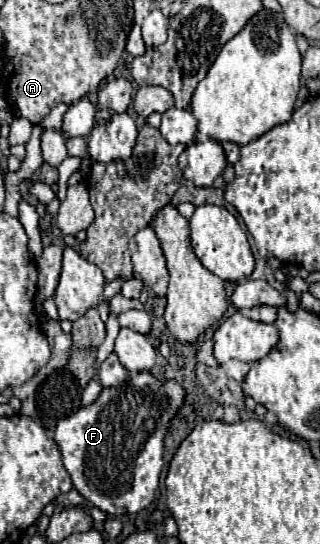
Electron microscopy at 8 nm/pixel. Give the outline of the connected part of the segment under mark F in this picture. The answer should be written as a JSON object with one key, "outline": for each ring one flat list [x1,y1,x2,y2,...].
{"outline":[[142,371,130,377,120,387,102,389,100,397,86,407,80,407,74,415,58,421,54,441,60,447,64,467,74,483,74,489,94,507,108,515,138,513,148,507,158,487,160,471,164,467,164,437,172,419,178,415,186,399,186,389,176,379,160,379,150,371]]}

